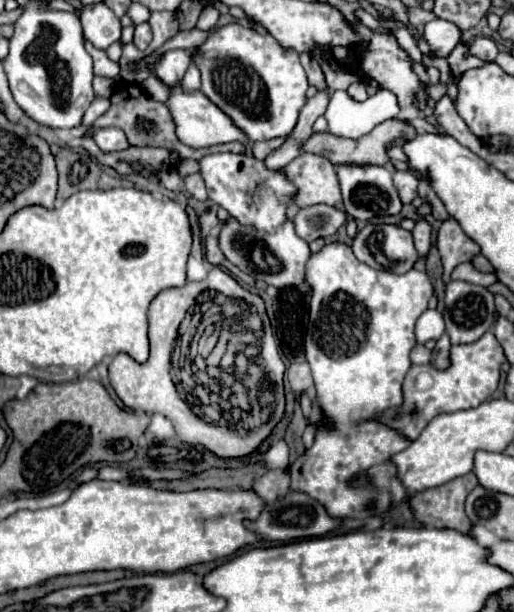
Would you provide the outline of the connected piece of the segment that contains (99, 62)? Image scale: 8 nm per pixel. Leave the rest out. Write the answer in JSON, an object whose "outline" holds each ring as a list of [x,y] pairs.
{"outline":[[[86,41],[84,45],[86,45],[86,51],[94,59],[94,75],[102,75],[102,77],[110,77],[110,79],[120,75],[120,65],[110,61],[102,49],[96,49],[90,41]]]}

